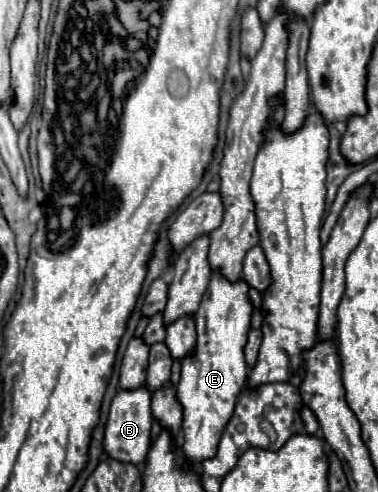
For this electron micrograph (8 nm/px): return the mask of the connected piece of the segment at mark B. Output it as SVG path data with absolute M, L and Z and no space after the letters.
M145 385L137 387L137 391L119 389L119 393L115 395L111 403L111 413L107 421L107 431L105 431L105 441L103 441L105 453L123 463L141 465L145 461L149 443L151 443L151 423L153 423L151 391Z

